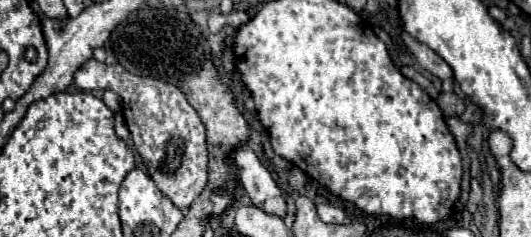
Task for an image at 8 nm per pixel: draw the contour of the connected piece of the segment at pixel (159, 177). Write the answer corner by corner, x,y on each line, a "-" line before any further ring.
94,59
84,63
74,73
74,87
78,87
80,91
110,89
122,97
122,115
132,133
134,145
148,167
148,175
178,209
188,209
208,181
208,151
204,125
198,113
188,105
184,93
162,79
138,77
128,73
122,65
106,65

